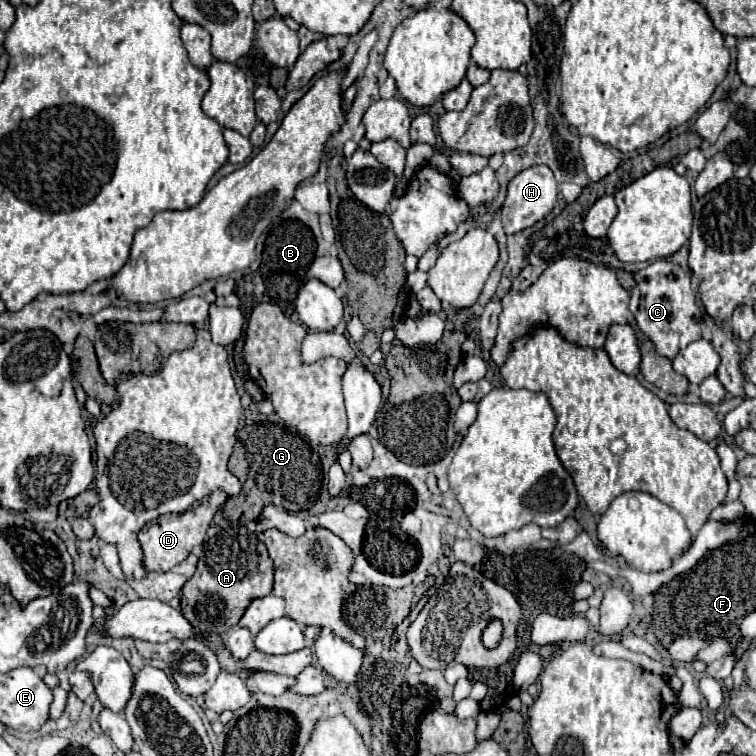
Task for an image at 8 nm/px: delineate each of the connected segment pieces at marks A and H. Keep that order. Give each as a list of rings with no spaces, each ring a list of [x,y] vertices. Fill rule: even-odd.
[[[229,526],[203,544],[197,572],[181,590],[181,610],[187,622],[201,632],[225,634],[233,628],[247,606],[273,590],[273,562],[265,544],[245,526]]]
[[[531,166],[523,172],[519,172],[507,186],[507,196],[501,208],[501,222],[503,222],[503,230],[505,234],[515,234],[521,232],[525,228],[531,228],[533,224],[537,224],[539,220],[543,220],[553,206],[557,204],[557,182],[555,176],[551,174],[549,166]]]

